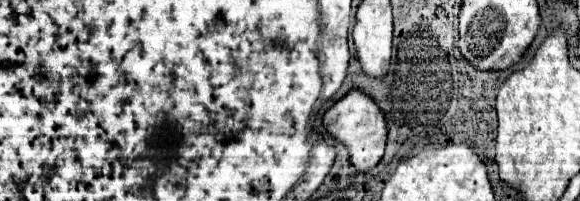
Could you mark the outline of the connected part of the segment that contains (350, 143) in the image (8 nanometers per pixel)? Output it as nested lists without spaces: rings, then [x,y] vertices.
[[[350,90],[344,98],[340,98],[326,114],[324,114],[324,126],[328,128],[328,132],[340,140],[348,152],[350,152],[350,160],[352,166],[356,170],[370,170],[374,168],[382,154],[384,154],[384,146],[388,140],[388,124],[384,118],[384,112],[378,108],[378,104],[374,102],[372,96],[360,92],[360,90]]]

